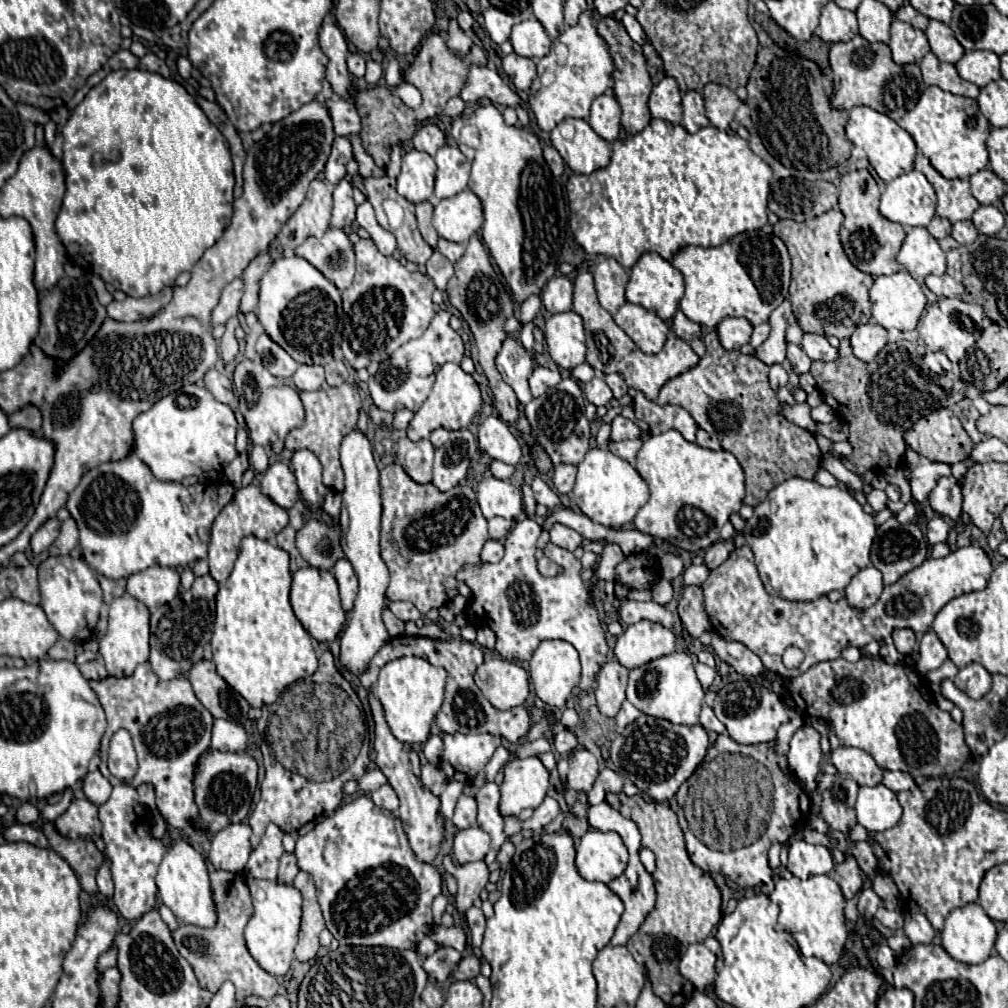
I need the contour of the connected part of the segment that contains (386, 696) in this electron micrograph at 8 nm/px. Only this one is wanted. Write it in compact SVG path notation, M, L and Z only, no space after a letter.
M401 657L387 663L381 669L379 681L373 691L385 709L385 719L393 735L399 741L409 745L427 741L435 715L443 703L445 679L447 679L447 673L441 667L435 667L421 657Z

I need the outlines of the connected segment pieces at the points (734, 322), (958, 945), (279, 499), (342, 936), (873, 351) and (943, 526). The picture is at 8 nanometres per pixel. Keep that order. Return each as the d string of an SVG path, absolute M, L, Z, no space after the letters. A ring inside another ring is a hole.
M727 317L717 325L717 331L719 331L721 345L729 351L729 349L739 349L741 345L749 343L753 325L751 325L751 321L743 319L743 317Z
M977 903L953 909L941 933L943 949L963 963L983 963L991 955L995 939L995 925Z
M277 461L273 463L265 473L263 473L263 481L261 481L261 489L267 497L271 497L277 505L281 505L283 509L289 509L295 505L295 501L299 499L299 489L297 489L297 481L295 475L291 471L289 465Z
M361 795L341 805L323 823L315 825L313 831L297 839L295 857L299 869L311 873L317 887L319 905L325 917L327 929L341 945L373 945L391 949L417 949L421 939L431 933L433 917L431 903L441 893L441 873L427 863L419 863L409 847L407 835L399 819L375 807L369 795ZM351 889L363 889L361 897L351 897Z
M875 321L859 325L851 335L853 353L861 361L871 361L885 347L885 343L887 343L887 331Z
M935 515L929 523L927 523L927 539L931 545L935 543L941 543L941 541L947 541L947 535L949 535L949 521L941 515Z

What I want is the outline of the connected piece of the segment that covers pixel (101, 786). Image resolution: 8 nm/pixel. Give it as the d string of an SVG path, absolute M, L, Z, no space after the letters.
M91 771L83 779L83 793L91 803L103 805L111 795L111 783L99 771Z

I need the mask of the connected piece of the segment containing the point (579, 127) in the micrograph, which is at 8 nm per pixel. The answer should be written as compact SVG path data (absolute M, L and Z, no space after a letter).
M565 119L551 131L551 143L561 153L563 161L575 173L589 175L595 169L607 167L607 163L611 159L611 147L609 147L609 143L605 139L599 139L599 135L595 135L595 131L591 131L591 125L587 121L583 121L583 119Z

